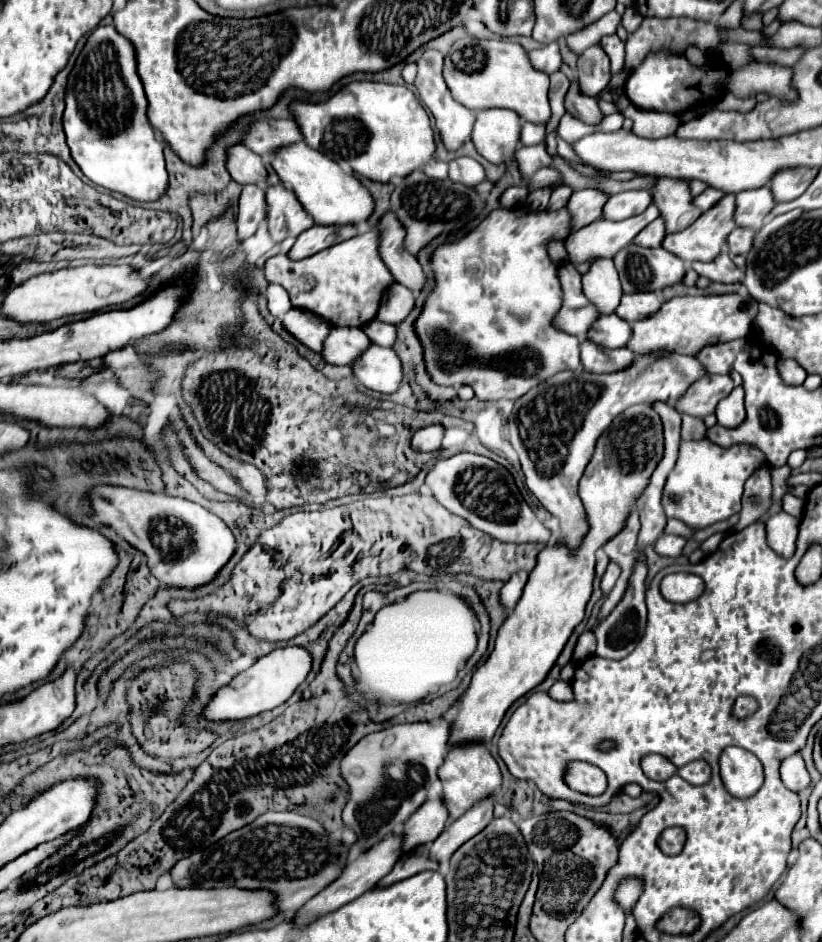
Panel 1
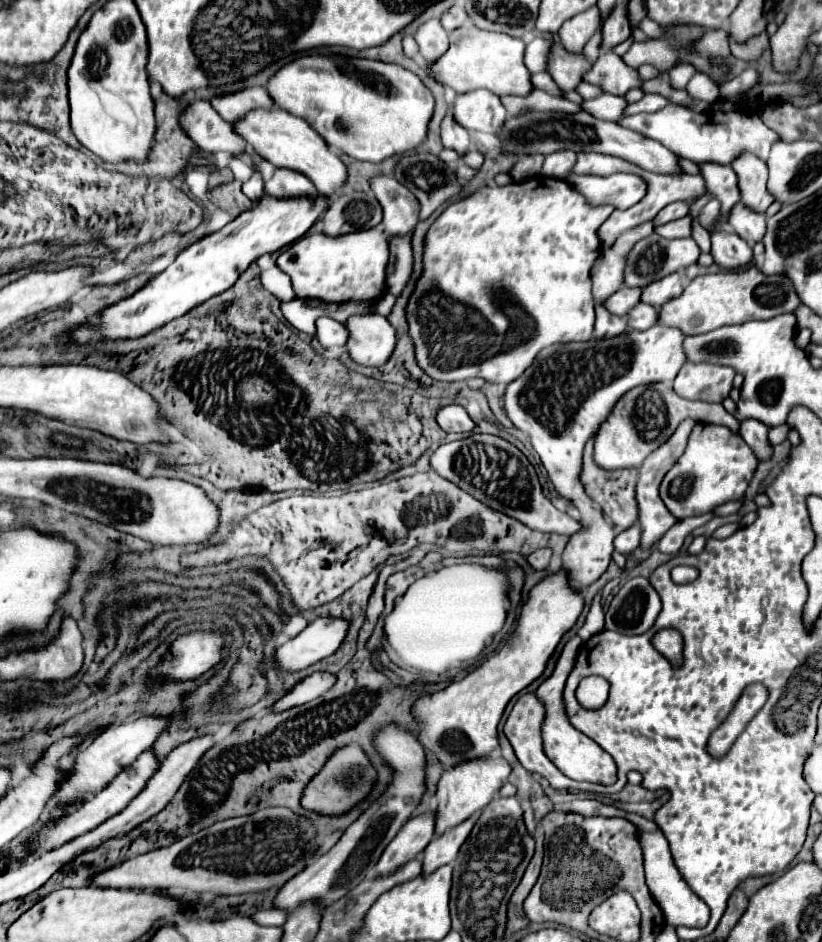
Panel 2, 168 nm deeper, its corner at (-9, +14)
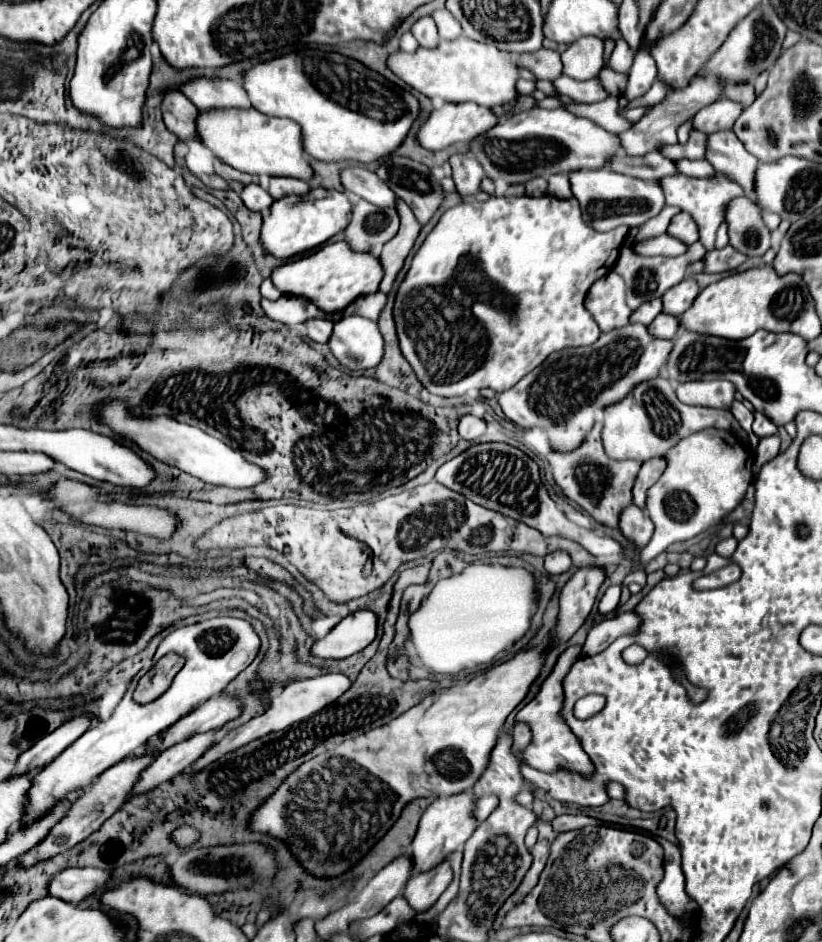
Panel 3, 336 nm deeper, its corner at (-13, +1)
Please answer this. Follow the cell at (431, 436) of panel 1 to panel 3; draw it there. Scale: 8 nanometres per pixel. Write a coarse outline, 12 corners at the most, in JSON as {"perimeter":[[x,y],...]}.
{"perimeter":[[464,415],[458,425],[462,439],[474,441],[486,431],[486,421]]}

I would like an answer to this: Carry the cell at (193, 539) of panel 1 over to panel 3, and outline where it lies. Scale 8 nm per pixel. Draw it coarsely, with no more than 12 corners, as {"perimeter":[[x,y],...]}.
{"perimeter":[[62,479],[50,499],[90,525],[168,539],[170,511],[96,501],[98,489]]}

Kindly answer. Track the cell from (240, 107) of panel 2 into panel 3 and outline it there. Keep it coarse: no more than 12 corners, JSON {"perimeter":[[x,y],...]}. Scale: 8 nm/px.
{"perimeter":[[196,77],[182,93],[198,107],[252,107],[230,79]]}

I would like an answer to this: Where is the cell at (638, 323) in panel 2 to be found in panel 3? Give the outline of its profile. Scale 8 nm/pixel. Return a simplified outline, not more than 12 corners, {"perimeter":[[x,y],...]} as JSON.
{"perimeter":[[658,315],[648,327],[654,337],[674,339],[680,317]]}

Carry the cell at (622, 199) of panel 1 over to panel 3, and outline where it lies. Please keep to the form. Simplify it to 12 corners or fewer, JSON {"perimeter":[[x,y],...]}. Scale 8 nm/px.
{"perimeter":[[572,171],[582,219],[596,231],[640,227],[666,205],[658,181]]}

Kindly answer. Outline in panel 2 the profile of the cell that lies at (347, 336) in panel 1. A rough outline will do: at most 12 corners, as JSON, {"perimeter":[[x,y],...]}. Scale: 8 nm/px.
{"perimeter":[[318,318],[316,336],[324,348],[346,346],[346,326]]}

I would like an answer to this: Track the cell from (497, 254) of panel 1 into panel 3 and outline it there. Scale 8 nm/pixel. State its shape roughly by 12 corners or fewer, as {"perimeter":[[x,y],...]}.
{"perimeter":[[574,197],[444,211],[394,301],[432,395],[594,343],[628,227]]}

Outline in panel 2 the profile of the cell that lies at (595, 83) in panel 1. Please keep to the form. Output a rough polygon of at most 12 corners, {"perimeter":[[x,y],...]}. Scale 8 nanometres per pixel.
{"perimeter":[[626,4],[604,20],[600,48],[612,50],[630,34]]}

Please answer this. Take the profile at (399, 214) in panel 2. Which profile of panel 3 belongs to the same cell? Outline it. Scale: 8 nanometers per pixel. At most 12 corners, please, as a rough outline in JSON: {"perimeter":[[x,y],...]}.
{"perimeter":[[364,167],[340,171],[348,193],[378,207],[394,207],[394,193]]}

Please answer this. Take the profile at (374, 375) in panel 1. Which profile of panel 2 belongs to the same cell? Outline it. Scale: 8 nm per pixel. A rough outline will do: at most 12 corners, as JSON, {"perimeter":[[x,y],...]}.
{"perimeter":[[380,314],[352,316],[348,350],[362,366],[382,366],[396,330]]}

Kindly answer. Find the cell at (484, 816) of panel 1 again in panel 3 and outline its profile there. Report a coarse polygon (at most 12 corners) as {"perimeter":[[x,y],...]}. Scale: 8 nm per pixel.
{"perimeter":[[444,861],[406,883],[404,899],[414,911],[426,911],[452,883]]}

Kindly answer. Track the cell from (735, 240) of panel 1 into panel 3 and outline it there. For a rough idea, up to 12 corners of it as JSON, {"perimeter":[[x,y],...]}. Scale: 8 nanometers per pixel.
{"perimeter":[[748,197],[726,207],[730,245],[746,257],[770,249],[770,231]]}

